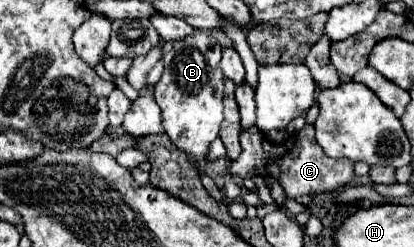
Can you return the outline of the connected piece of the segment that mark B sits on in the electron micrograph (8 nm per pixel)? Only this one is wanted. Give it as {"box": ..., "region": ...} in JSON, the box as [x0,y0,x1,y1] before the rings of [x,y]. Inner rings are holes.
{"box":[155,31,223,159],"region":[[[195,31],[183,41],[165,41],[163,43],[163,61],[165,71],[161,81],[155,85],[155,101],[161,107],[161,125],[165,135],[171,139],[173,147],[187,153],[191,159],[205,159],[209,153],[209,145],[215,137],[219,137],[219,125],[223,121],[223,73],[219,69],[221,45],[215,37],[205,31]]]}

